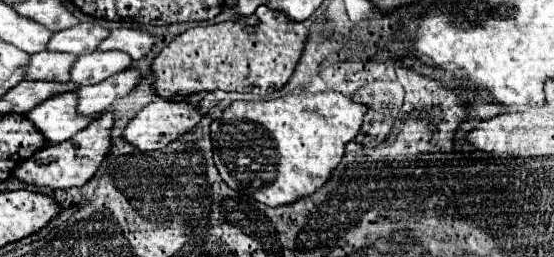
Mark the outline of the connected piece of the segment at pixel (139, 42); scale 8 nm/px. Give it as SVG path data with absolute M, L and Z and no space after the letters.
M113 29L111 35L99 45L99 51L125 51L133 57L133 61L149 55L151 47L157 39L141 29Z

